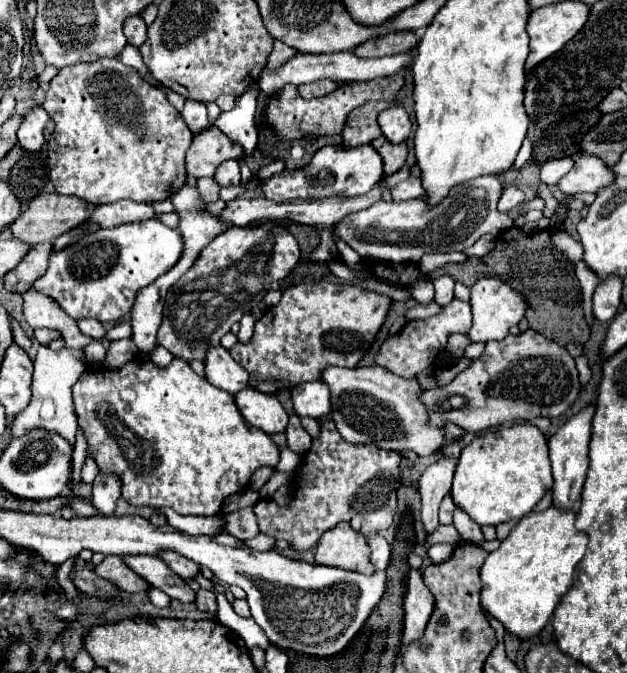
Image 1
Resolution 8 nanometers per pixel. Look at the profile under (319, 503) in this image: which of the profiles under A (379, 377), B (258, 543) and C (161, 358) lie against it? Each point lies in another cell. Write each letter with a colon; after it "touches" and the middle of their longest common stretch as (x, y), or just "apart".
A: touches (359, 443)
B: touches (268, 536)
C: apart

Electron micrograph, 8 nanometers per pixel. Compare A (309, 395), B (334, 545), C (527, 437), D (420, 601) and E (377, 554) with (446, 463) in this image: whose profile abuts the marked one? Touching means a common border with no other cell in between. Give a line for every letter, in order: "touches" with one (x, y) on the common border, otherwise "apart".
A: apart
B: apart
C: touches (453, 476)
D: apart
E: apart

